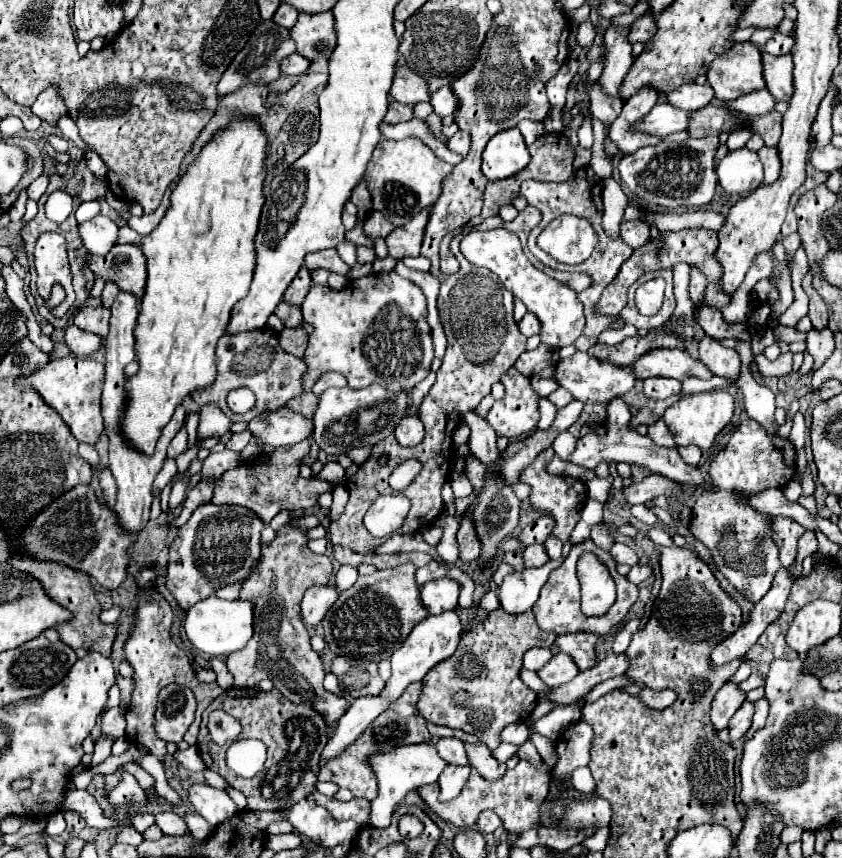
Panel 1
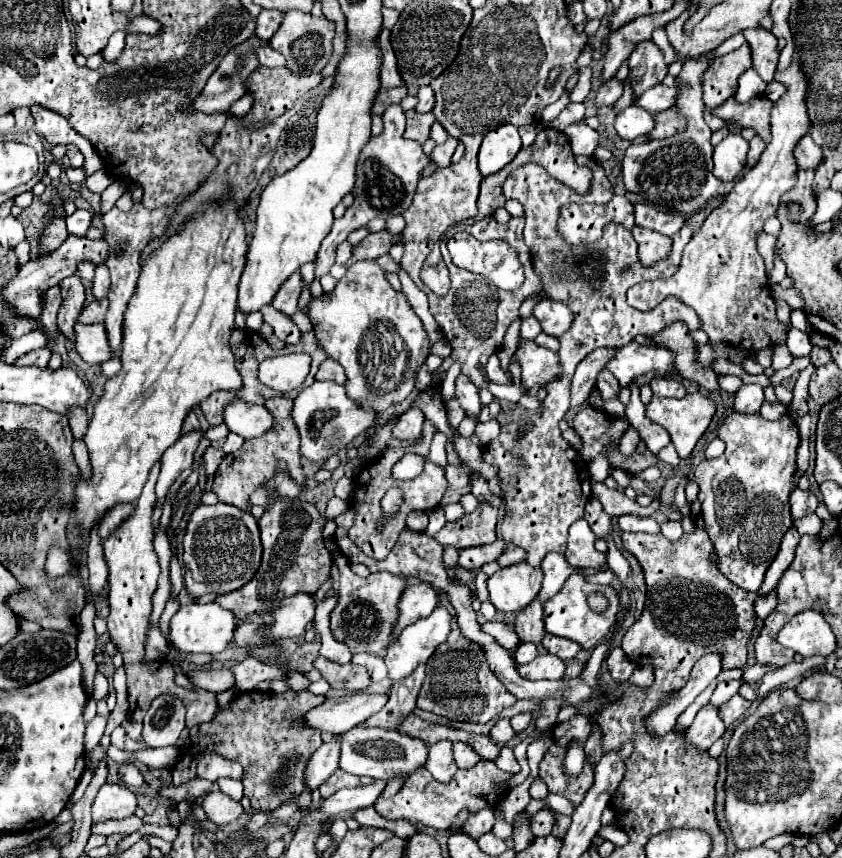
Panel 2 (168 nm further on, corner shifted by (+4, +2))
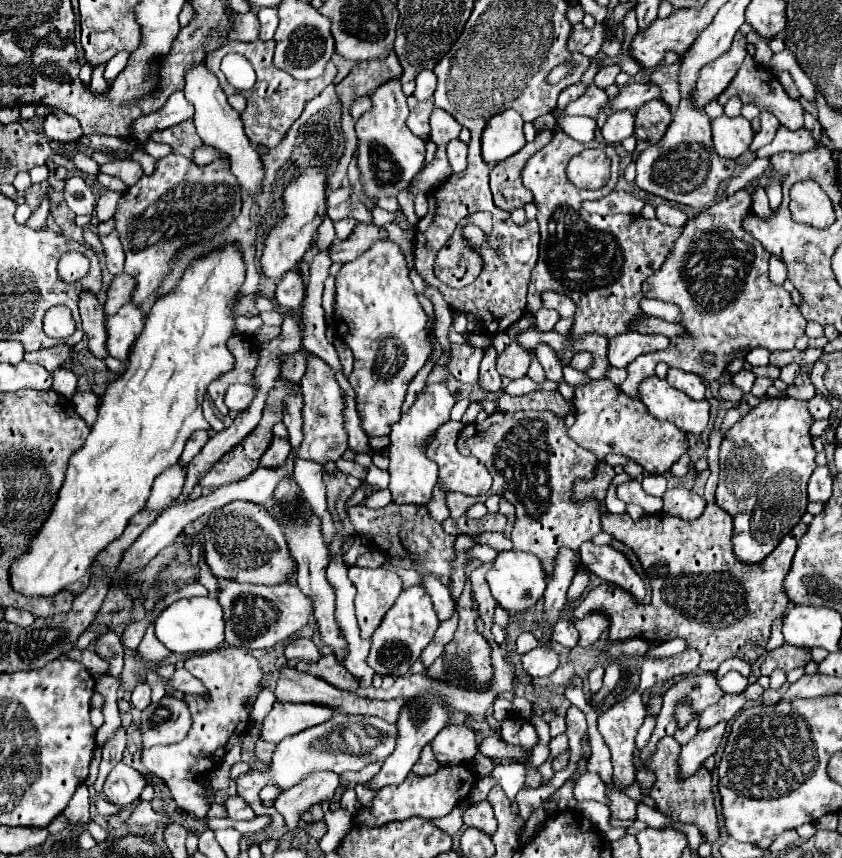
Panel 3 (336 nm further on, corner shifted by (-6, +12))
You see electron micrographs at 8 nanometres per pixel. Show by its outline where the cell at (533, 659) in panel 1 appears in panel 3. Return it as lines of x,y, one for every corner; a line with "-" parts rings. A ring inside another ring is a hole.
530,632
520,634
520,636
518,636
518,640
516,640
516,650
518,650
518,654
526,654
526,652
530,652
530,650
538,648
538,646
540,646
540,644
538,644
538,640
536,640

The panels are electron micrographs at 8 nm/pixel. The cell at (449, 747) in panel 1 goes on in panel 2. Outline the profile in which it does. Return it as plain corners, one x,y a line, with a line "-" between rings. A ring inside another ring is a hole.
454,742
452,750
454,750
454,760
456,760
458,768
470,768
470,766
474,766
480,760
480,756
468,744

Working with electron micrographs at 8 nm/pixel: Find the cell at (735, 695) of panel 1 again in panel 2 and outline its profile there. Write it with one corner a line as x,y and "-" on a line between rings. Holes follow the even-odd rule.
706,704
694,718
692,726
688,728
688,742
698,746
700,750
708,750
722,734
724,734
724,722
718,714
718,706

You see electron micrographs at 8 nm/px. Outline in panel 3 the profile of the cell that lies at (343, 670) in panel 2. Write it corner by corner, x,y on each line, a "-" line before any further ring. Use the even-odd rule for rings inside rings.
332,654
322,656
316,664
312,665
299,662
296,669
308,670
308,672
316,674
318,678
326,680
328,684
334,684
334,688
342,688
348,692
356,692
356,688
358,688
358,682
354,680
354,676
350,672
346,672
346,668
342,668

